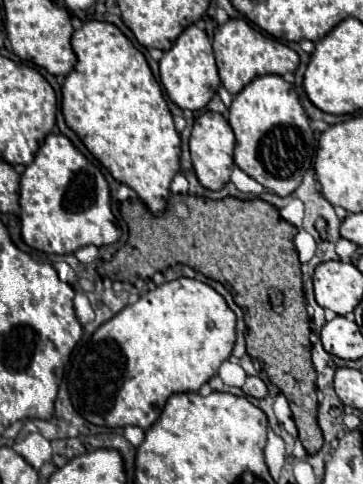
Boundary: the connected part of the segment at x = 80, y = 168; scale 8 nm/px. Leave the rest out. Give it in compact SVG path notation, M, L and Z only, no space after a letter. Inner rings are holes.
M47 135L43 145L37 149L31 165L25 167L19 183L19 205L21 205L21 237L23 241L43 253L65 255L73 253L85 245L111 245L119 239L121 231L115 227L115 217L111 213L109 185L97 165L93 165L85 155L81 155L65 135Z

